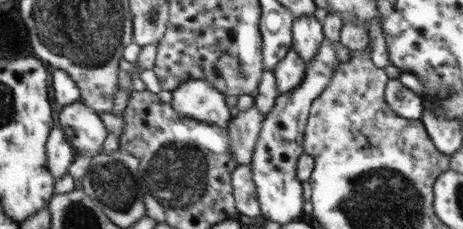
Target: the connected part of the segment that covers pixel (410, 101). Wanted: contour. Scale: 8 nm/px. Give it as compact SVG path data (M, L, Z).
M397 78L387 82L385 101L399 117L413 120L419 120L422 117L424 109L422 96L407 88Z

